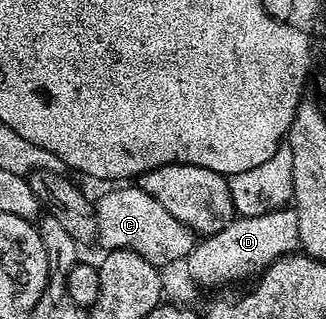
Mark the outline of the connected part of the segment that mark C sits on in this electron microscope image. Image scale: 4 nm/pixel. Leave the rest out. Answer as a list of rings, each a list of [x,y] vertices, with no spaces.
[[[140,185],[118,186],[121,186],[118,190],[109,190],[101,199],[96,199],[93,208],[97,225],[96,245],[102,246],[102,251],[105,252],[130,250],[158,268],[166,268],[172,262],[180,263],[186,259],[195,245],[193,231],[175,220],[175,216],[171,216],[171,212],[167,212],[167,208],[163,208],[155,196],[143,192]]]

